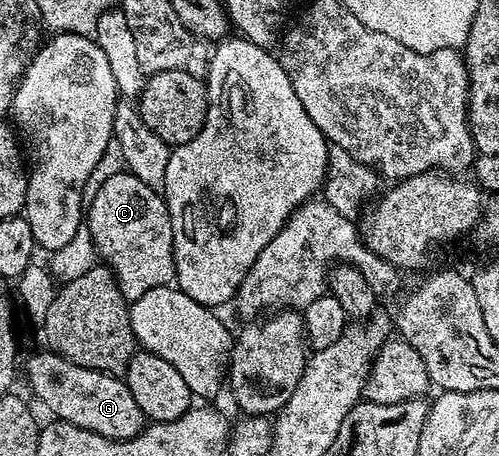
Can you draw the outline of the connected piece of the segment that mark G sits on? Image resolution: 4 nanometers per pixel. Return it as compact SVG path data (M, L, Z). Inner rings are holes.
M43 351L34 353L28 365L25 368L23 365L22 372L28 375L33 394L53 412L51 415L55 419L82 426L82 430L102 434L102 438L111 440L129 440L146 427L146 417L121 377L83 368L54 351Z

